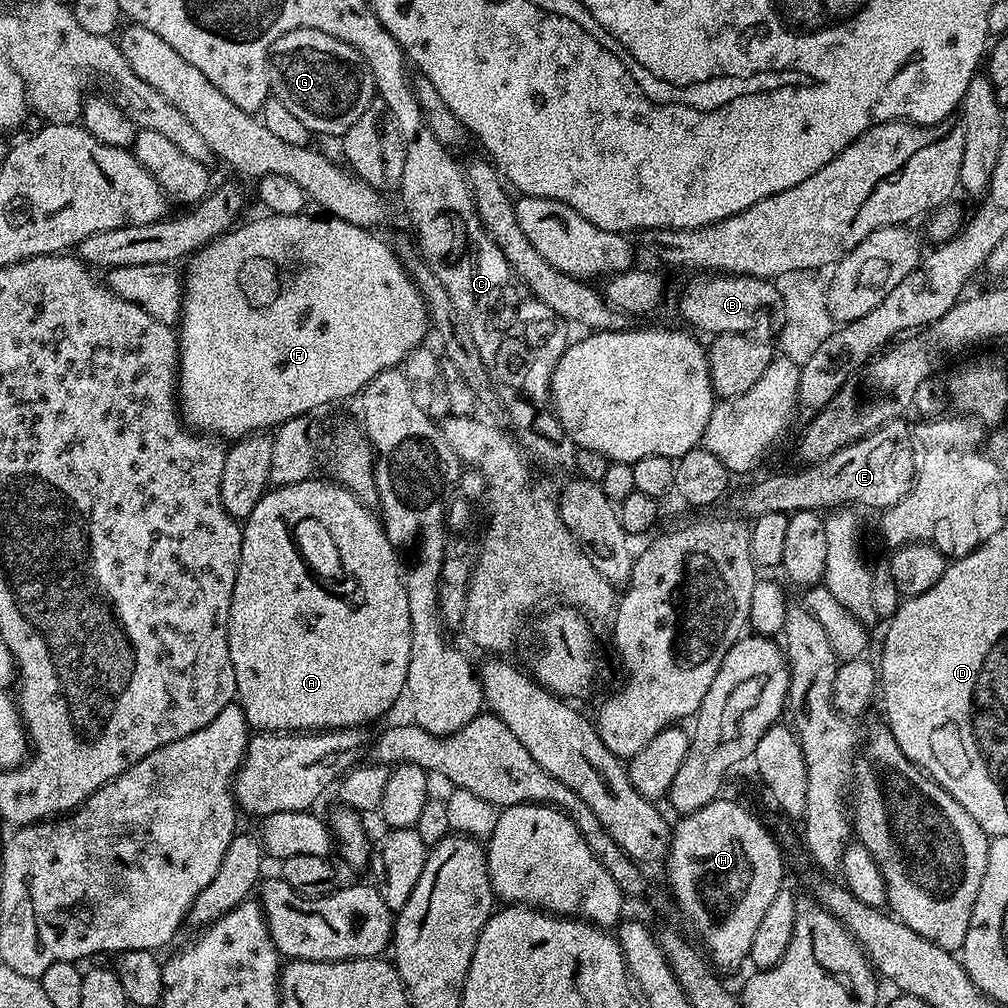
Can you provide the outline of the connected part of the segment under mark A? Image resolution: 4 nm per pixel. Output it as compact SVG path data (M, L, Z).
M313 478L303 480L294 486L273 487L254 506L254 510L243 521L242 554L238 574L234 582L234 594L230 602L228 619L228 645L230 662L234 662L236 679L236 700L246 714L249 729L261 732L319 732L333 728L360 728L371 720L379 718L392 708L399 696L403 697L408 682L410 666L410 606L406 598L402 568L396 561L393 541L384 532L384 525L369 505L362 503L350 489L342 487L331 479Z

